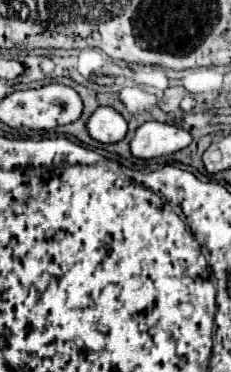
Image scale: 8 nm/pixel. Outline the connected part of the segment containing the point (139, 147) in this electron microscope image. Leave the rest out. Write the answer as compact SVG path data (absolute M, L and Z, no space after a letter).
M147 121L135 131L135 137L131 139L131 153L139 159L153 159L181 151L191 141L193 137L181 127Z

